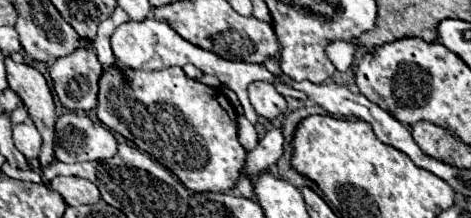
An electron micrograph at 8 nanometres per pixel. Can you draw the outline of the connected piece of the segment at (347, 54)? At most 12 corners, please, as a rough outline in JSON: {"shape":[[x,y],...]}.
{"shape":[[332,41],[324,47],[326,57],[338,71],[354,63],[352,43]]}

